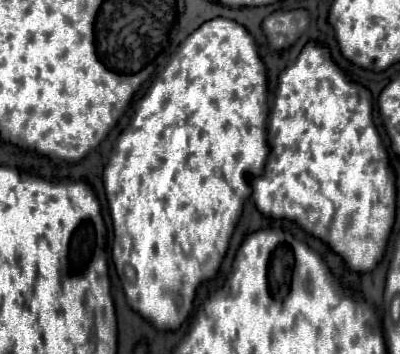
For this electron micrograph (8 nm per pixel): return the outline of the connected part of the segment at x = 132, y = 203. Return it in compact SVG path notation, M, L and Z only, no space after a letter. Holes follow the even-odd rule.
M214 18L210 22L204 22L196 32L192 32L176 50L170 64L164 68L164 72L156 78L150 92L140 100L136 106L136 116L130 122L130 126L120 134L114 154L110 156L106 168L104 168L104 190L110 206L110 218L114 226L114 248L112 248L112 260L116 266L118 276L122 278L124 294L132 306L142 318L146 318L154 328L158 330L176 330L182 326L182 322L188 318L192 310L192 300L196 296L196 288L202 280L208 280L210 276L216 276L222 266L222 250L224 256L228 252L228 244L232 238L232 232L236 228L238 216L242 212L244 202L250 196L250 180L254 176L260 176L268 157L267 118L269 113L266 102L266 68L258 56L258 48L254 38L236 22L226 18ZM130 264L136 270L136 284L130 284L124 278L124 266Z

